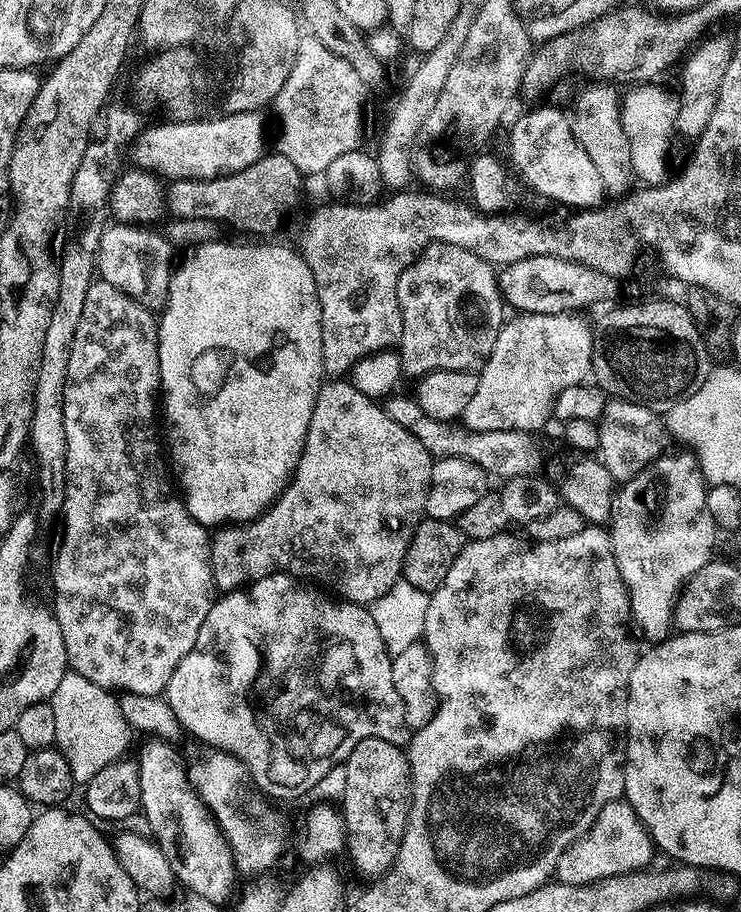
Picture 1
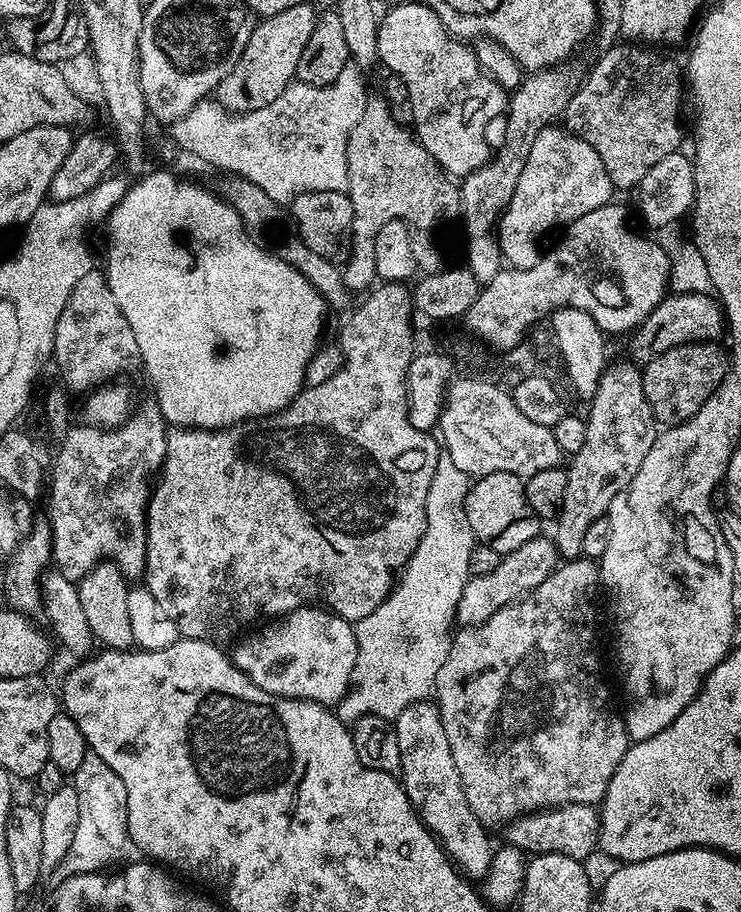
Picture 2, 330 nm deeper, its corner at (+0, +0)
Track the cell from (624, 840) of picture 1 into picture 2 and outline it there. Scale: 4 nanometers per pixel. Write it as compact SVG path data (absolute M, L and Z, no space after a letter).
M564 804L561 808L554 808L551 810L545 810L543 812L529 812L527 816L519 816L517 820L512 821L511 824L507 825L506 832L508 832L508 838L506 838L507 843L516 848L520 848L521 851L525 854L537 854L540 853L542 855L550 854L553 852L554 854L562 854L568 855L572 859L576 859L578 861L584 862L587 861L587 856L597 851L599 842L600 842L600 813L597 811L595 807L591 804Z

